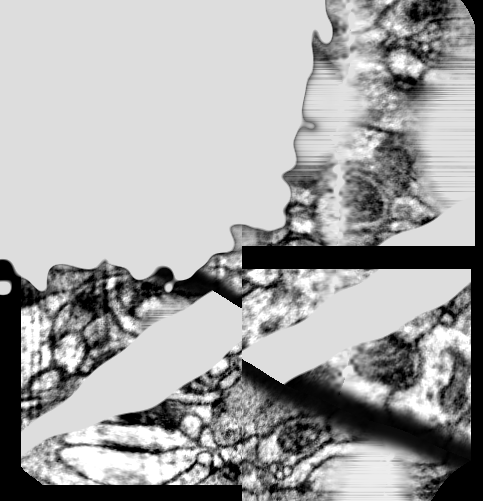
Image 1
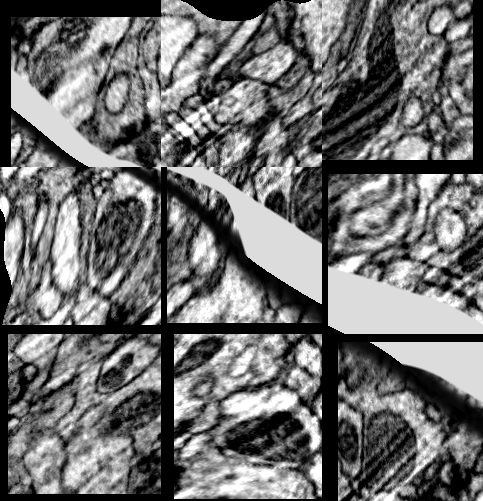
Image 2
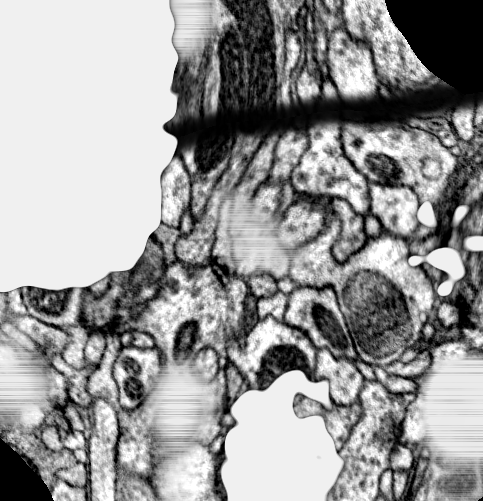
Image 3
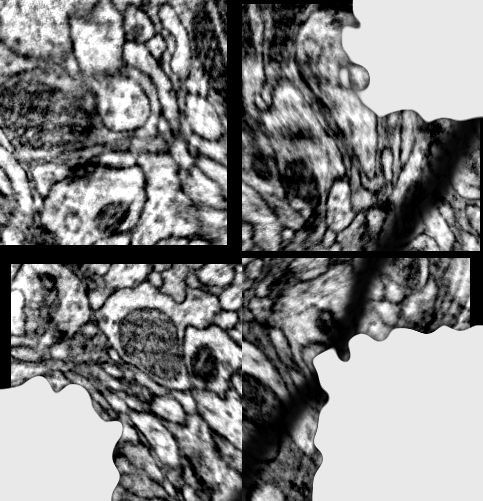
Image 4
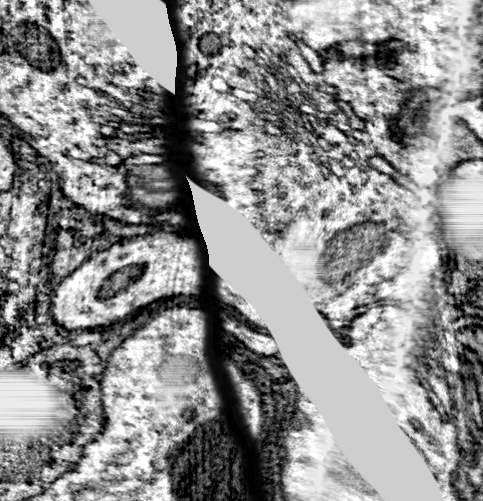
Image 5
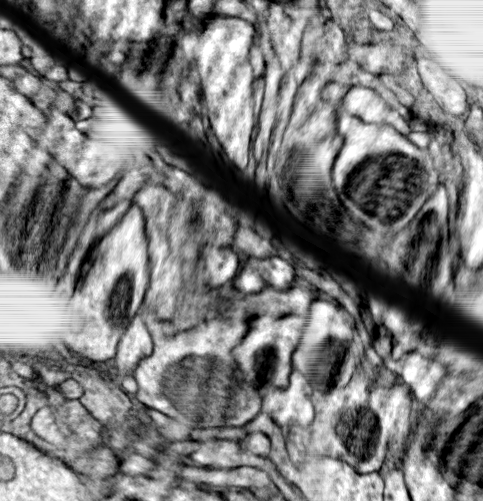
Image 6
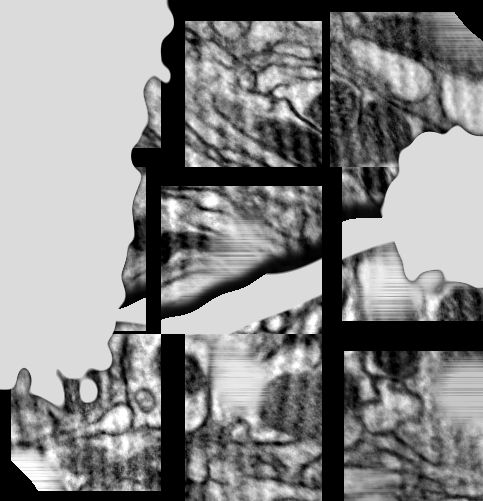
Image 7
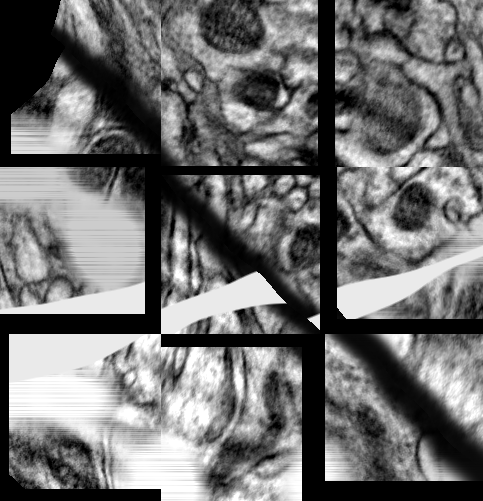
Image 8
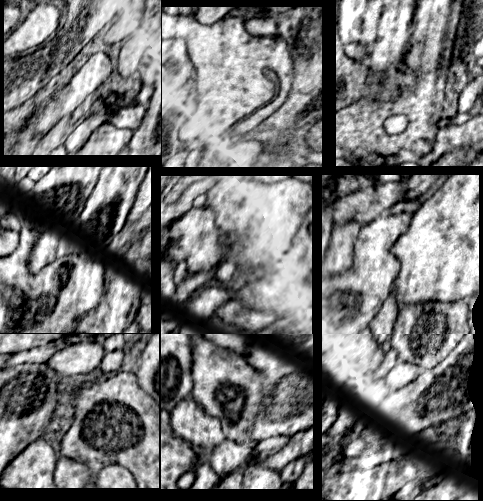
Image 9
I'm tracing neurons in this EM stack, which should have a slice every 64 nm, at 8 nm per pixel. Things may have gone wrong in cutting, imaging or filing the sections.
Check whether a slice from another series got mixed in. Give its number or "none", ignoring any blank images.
5

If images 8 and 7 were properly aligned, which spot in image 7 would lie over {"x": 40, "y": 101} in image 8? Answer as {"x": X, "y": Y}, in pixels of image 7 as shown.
{"x": 420, "y": 45}

